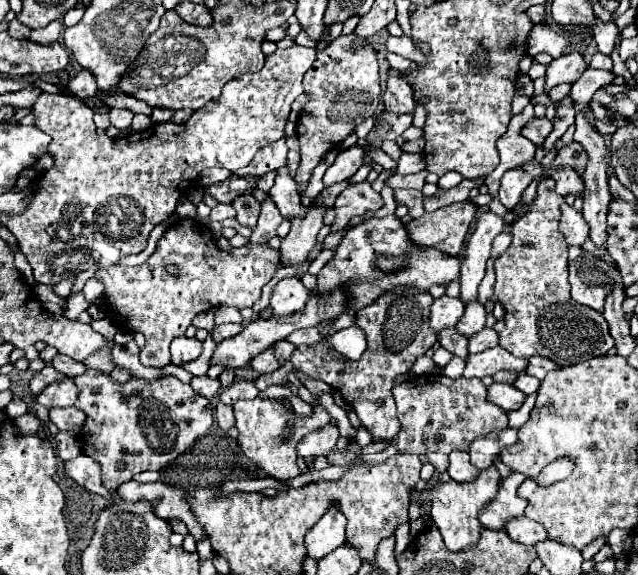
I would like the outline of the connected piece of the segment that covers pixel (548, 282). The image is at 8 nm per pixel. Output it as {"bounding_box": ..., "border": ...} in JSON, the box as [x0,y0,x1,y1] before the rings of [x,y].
{"bounding_box":[495,179,615,367],"border":[[[543,179],[535,201],[513,225],[513,243],[495,259],[495,297],[505,307],[505,329],[499,333],[499,345],[515,357],[541,355],[559,367],[607,355],[615,347],[605,317],[575,303],[569,295],[567,243],[559,231],[559,205],[563,201],[555,193],[553,179]]]}

